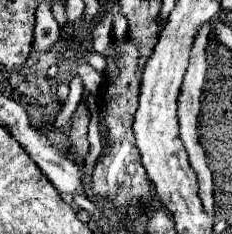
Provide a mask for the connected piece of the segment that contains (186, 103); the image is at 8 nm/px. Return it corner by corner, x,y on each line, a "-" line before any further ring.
203,25
195,37
195,43
193,43
193,49
191,49
191,61
189,61
189,67
187,67
187,73
185,73
185,79
183,79
183,85
181,85
181,95
179,95
179,135
181,135
181,141
189,153
189,163
197,175
197,181
199,181
199,197
203,201
203,207
207,209
207,213
213,215
213,179
211,179
211,171
209,167
205,165
205,153
203,153
203,147
199,145
199,139
197,139
197,115
199,115
199,97
201,97
201,91
203,91
203,83
205,83
205,77
207,77
207,55
205,55
205,45
209,41
209,33
211,33
211,25

